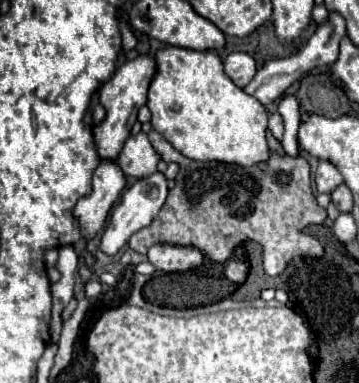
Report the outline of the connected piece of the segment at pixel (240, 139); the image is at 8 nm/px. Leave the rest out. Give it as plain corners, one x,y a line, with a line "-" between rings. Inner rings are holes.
167,46
163,50
157,52
155,56
157,60
157,74
149,86
149,110
153,114
151,118
151,124
153,128
175,148
179,150
183,156
187,158
195,158
195,160
217,160
217,162
227,162
227,164
239,164
239,166
255,166
259,162
267,162
267,158
271,156
271,150
267,146
267,112
265,112
265,106
257,100
257,98
251,98
249,94
245,94
241,88
237,88
231,78
227,78
227,74
223,72
223,62
221,58
215,54
215,52
197,52
197,50
187,50
187,48
177,48
177,46

